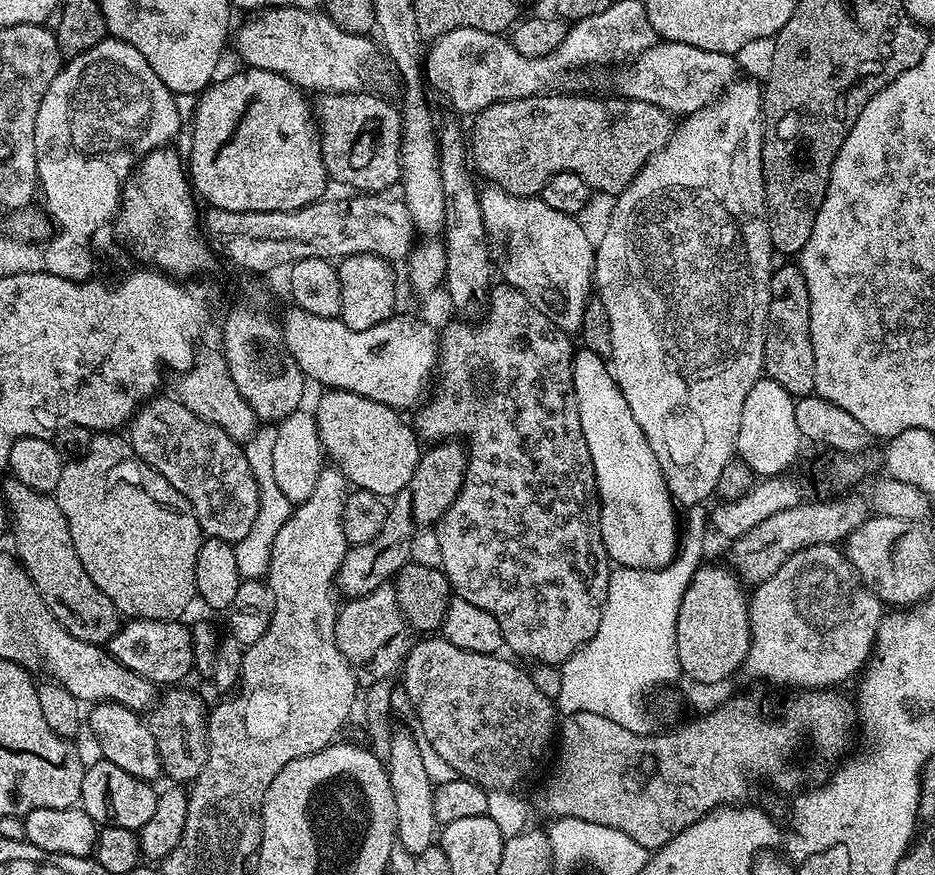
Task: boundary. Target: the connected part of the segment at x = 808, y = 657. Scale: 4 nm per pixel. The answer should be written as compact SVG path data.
M837 545L806 546L786 558L772 577L755 585L748 607L752 641L744 668L760 680L789 684L792 690L835 689L852 675L853 679L868 663L874 652L878 626L885 615L885 605L861 582L860 575Z

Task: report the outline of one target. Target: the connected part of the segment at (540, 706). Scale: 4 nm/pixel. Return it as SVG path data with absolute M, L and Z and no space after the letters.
M432 634L427 638L420 638L417 644L413 643L407 650L407 655L402 663L402 674L404 672L404 692L408 695L408 700L412 703L412 708L416 711L416 720L420 723L419 735L423 743L428 744L436 751L436 756L448 768L453 768L457 777L464 777L470 782L487 790L512 790L515 784L520 784L524 780L524 775L532 768L532 763L543 754L548 748L548 743L553 743L558 732L558 709L553 697L550 697L536 685L535 679L528 676L516 664L511 664L508 660L503 660L500 654L478 654L474 650L462 650L462 646L454 646L454 642L445 640L443 635Z

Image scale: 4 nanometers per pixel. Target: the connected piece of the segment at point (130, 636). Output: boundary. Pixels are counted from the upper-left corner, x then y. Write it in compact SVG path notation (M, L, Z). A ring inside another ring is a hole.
M134 620L120 626L106 645L112 656L134 674L151 680L157 686L176 686L189 671L193 671L192 633L189 625L180 620Z

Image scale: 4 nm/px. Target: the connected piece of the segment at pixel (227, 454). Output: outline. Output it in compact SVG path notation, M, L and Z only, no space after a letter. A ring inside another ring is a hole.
M160 394L147 401L132 417L126 428L126 439L153 470L162 474L162 478L166 478L174 490L187 498L205 537L213 536L219 540L235 542L250 534L250 526L254 526L254 518L258 514L260 490L256 486L256 475L244 457L243 447L232 440L226 430L198 418L198 414L186 410L186 406L182 406L179 400L167 400Z

